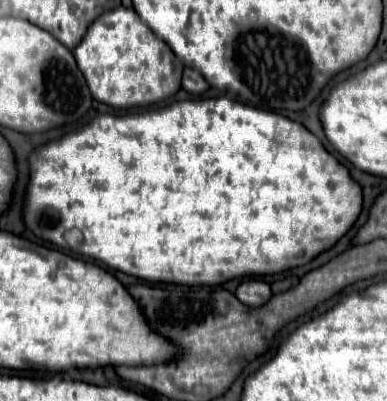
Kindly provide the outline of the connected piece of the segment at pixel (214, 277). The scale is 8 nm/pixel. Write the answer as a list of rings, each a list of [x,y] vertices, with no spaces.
[[[228,96],[202,99],[202,101],[180,101],[162,109],[130,113],[122,117],[98,115],[86,127],[70,135],[64,135],[62,139],[52,141],[42,149],[34,151],[30,157],[30,165],[32,165],[32,181],[28,185],[26,205],[24,205],[24,223],[28,231],[62,249],[92,257],[96,261],[102,261],[110,269],[152,283],[220,285],[236,277],[274,275],[286,269],[306,265],[320,253],[332,249],[336,241],[350,231],[350,227],[356,223],[362,211],[362,189],[350,177],[348,169],[324,149],[324,145],[316,135],[312,135],[304,125],[294,123],[275,111],[254,109],[238,101],[232,101]]]

